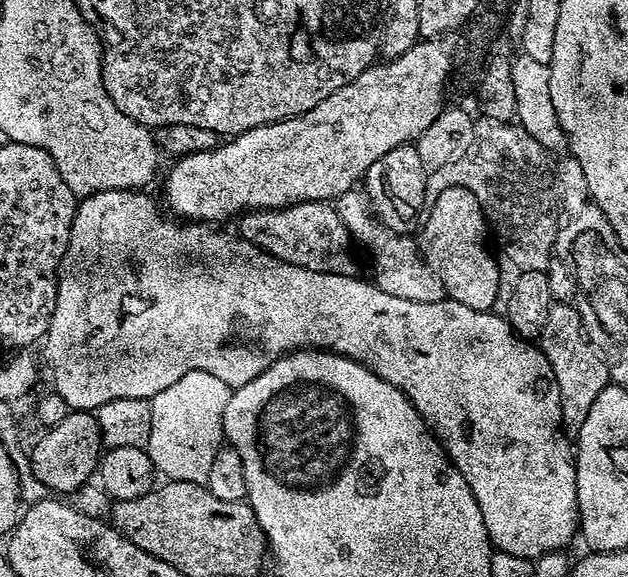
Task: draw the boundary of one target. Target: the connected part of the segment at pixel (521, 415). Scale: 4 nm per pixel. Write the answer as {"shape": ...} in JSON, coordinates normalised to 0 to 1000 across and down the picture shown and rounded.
{"shape":[[[191,331],[186,334],[148,334],[143,341],[134,341],[124,350],[119,378],[116,380],[116,393],[110,407],[110,428],[107,438],[100,444],[100,456],[94,463],[94,496],[91,497],[91,518],[88,520],[88,537],[81,541],[81,558],[72,579],[72,593],[75,591],[75,619],[72,612],[72,633],[76,640],[81,638],[81,653],[88,659],[84,667],[86,679],[94,681],[102,692],[108,707],[113,712],[156,712],[164,700],[178,698],[189,692],[215,692],[236,693],[252,685],[253,679],[263,678],[288,657],[298,645],[314,643],[318,640],[323,645],[331,645],[333,650],[342,650],[346,657],[352,657],[368,671],[369,676],[381,674],[390,664],[396,664],[403,657],[409,657],[412,650],[432,634],[443,620],[452,615],[462,615],[471,608],[519,608],[522,614],[532,614],[535,619],[554,619],[568,629],[575,629],[583,640],[592,640],[607,657],[613,657],[613,664],[623,664],[626,671],[632,671],[645,683],[658,698],[658,705],[670,719],[670,726],[678,733],[680,742],[691,750],[699,769],[704,771],[707,782],[712,783],[712,792],[728,809],[728,816],[734,816],[734,823],[740,830],[740,837],[747,837],[747,851],[753,851],[753,865],[760,865],[760,879],[766,879],[766,893],[772,899],[772,913],[775,924],[782,929],[782,943],[793,957],[809,958],[811,962],[823,962],[825,965],[838,965],[850,969],[866,965],[869,958],[887,958],[901,953],[903,943],[909,936],[917,936],[919,919],[922,913],[922,873],[919,872],[919,844],[916,842],[916,794],[912,790],[911,773],[903,773],[906,763],[904,752],[896,740],[896,721],[893,719],[893,685],[890,672],[884,667],[882,659],[876,652],[857,646],[846,634],[846,626],[839,620],[839,605],[834,586],[826,584],[814,563],[799,548],[793,549],[793,541],[777,539],[753,539],[747,532],[740,532],[734,525],[707,518],[696,525],[664,525],[658,518],[632,518],[626,511],[619,511],[613,504],[607,504],[597,496],[596,485],[584,484],[576,487],[572,477],[554,477],[551,473],[513,473],[511,470],[492,470],[486,463],[473,463],[463,456],[454,456],[447,449],[438,447],[435,442],[412,432],[403,419],[385,414],[381,407],[366,411],[361,404],[347,404],[347,395],[338,393],[330,386],[293,386],[290,381],[280,380],[277,374],[268,373],[258,360],[256,364],[247,357],[247,348],[240,341],[232,341],[232,333],[228,331]]]}

